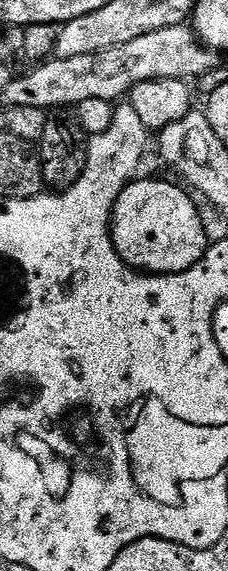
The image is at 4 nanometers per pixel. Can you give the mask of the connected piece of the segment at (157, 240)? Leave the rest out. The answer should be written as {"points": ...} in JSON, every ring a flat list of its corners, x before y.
{"points":[[141,180,130,181,113,205,111,232,117,254,126,265,150,275,182,273,198,265,211,237,205,234,205,221,190,194,180,184]]}

